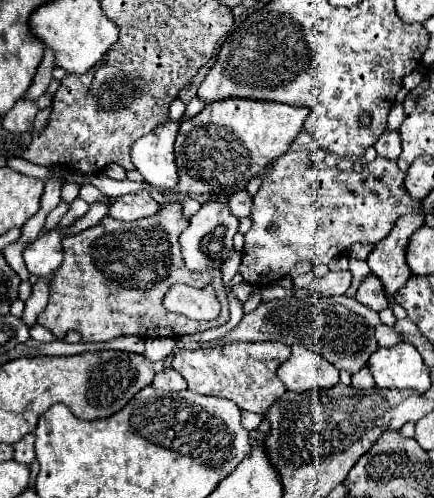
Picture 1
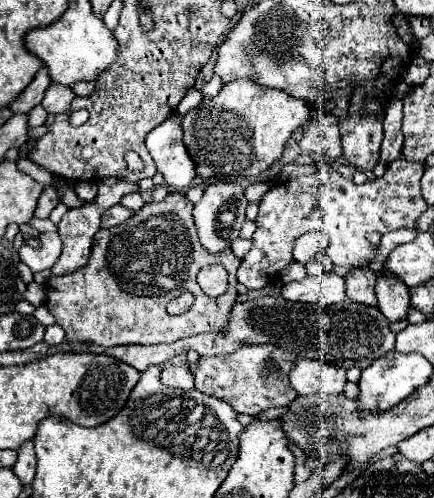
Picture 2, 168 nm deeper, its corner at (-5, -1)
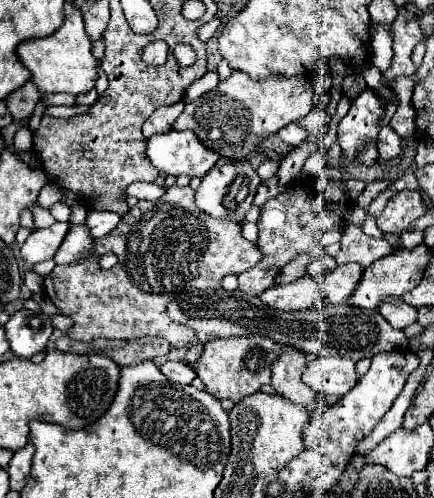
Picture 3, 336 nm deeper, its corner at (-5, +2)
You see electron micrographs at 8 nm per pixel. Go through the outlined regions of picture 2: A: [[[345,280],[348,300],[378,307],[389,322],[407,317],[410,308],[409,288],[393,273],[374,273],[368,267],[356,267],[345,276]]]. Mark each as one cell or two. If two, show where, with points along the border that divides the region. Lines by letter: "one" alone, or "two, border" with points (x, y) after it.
A: two, border (376, 273), (374, 293), (378, 306)

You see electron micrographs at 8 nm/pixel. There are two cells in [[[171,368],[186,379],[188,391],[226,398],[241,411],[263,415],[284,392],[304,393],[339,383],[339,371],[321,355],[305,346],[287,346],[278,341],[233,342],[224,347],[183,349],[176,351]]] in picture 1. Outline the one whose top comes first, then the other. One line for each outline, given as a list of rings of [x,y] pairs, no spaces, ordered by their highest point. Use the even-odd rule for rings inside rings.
[[[263,341],[263,342],[233,342],[233,344],[224,347],[209,348],[203,346],[196,350],[176,351],[172,359],[171,368],[182,374],[188,384],[187,390],[198,394],[218,396],[232,400],[241,411],[248,411],[266,415],[270,406],[287,392],[283,382],[278,379],[278,367],[290,359],[291,346],[283,342]]]
[[[292,345],[290,359],[278,367],[277,376],[287,391],[304,393],[339,383],[339,371],[305,346]]]

